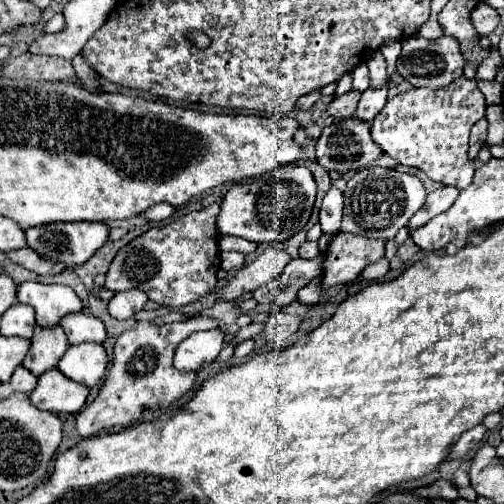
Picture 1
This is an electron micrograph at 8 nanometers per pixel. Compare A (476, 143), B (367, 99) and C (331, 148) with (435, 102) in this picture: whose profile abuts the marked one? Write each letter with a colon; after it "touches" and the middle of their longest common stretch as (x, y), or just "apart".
A: touches (468, 141)
B: touches (380, 110)
C: touches (373, 141)

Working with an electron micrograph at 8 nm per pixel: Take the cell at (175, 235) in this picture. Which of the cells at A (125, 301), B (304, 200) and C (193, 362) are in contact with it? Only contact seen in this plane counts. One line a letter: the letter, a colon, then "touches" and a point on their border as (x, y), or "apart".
A: touches (135, 288)
B: touches (216, 220)
C: apart

